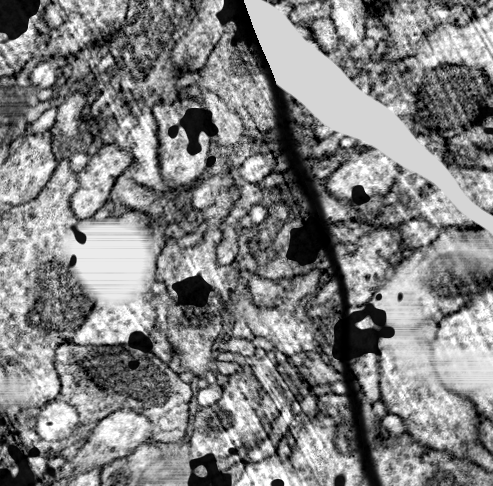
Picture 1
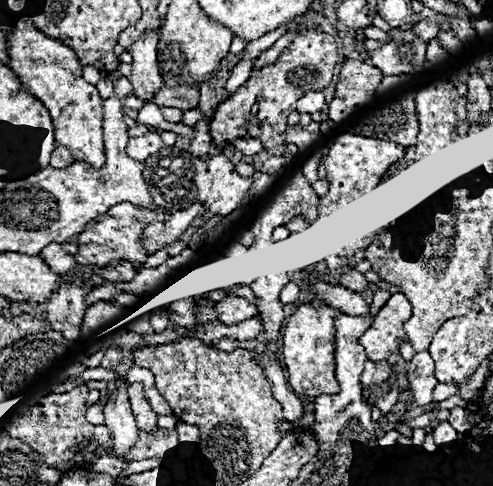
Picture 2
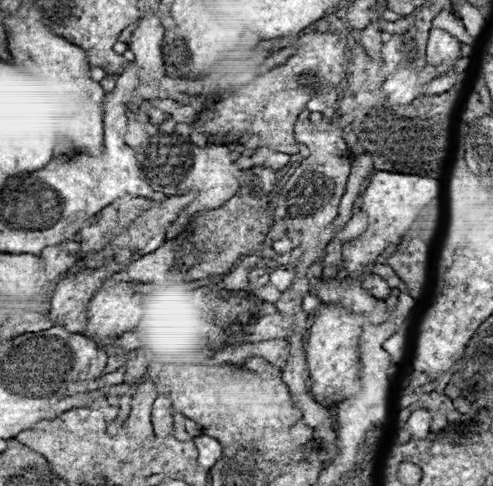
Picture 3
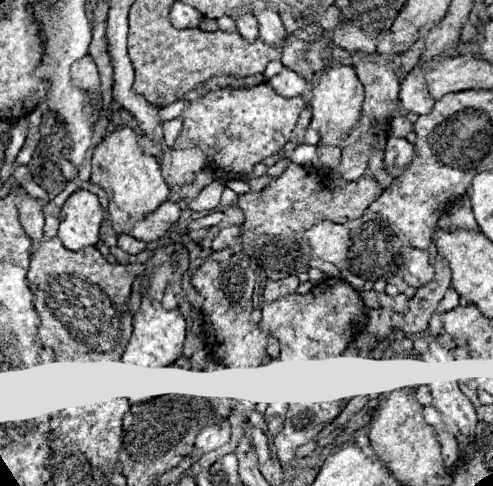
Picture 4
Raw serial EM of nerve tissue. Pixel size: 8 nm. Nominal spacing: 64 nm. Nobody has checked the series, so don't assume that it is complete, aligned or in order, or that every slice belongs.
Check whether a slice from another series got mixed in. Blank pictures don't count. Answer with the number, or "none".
none

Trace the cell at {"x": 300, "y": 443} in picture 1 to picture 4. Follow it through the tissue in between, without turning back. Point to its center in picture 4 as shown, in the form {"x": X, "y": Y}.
{"x": 409, "y": 451}

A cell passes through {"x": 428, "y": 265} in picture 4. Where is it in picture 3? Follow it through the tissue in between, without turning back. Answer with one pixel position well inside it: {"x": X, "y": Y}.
{"x": 137, "y": 133}

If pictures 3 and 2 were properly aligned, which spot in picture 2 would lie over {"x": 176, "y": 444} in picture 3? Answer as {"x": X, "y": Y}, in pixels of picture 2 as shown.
{"x": 156, "y": 430}

